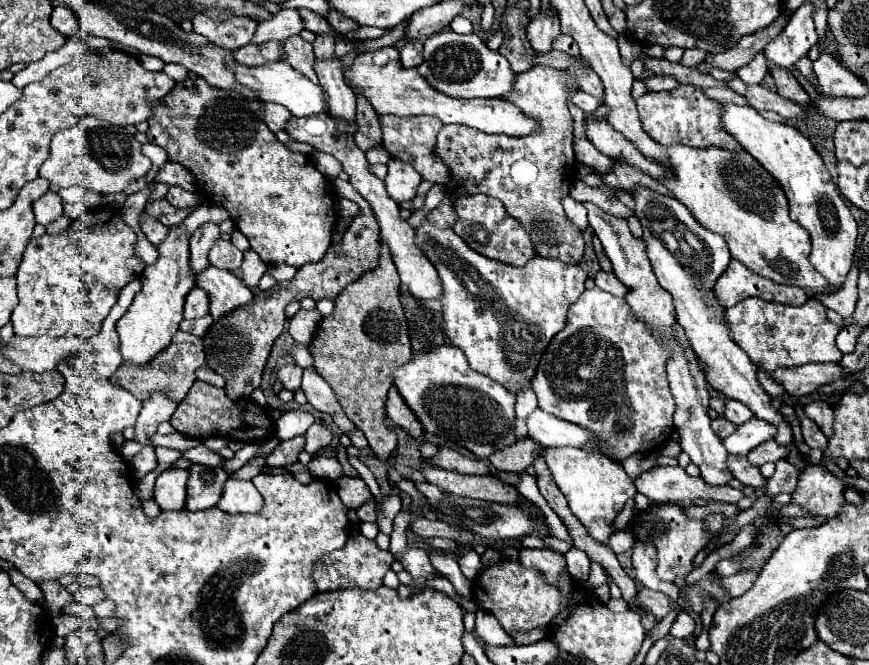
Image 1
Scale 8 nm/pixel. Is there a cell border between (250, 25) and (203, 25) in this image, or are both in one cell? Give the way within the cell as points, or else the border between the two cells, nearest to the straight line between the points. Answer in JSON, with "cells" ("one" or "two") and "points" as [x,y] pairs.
{"cells":"one","points":[[237,22],[218,35]]}

